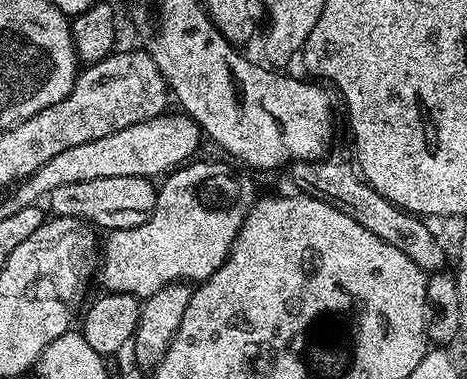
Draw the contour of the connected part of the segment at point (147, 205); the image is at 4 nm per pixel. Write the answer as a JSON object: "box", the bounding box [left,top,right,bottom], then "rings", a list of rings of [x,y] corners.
{"box":[48,175,158,231],"rings":[[[116,175],[112,179],[84,179],[84,183],[56,187],[56,191],[49,193],[48,202],[54,217],[74,217],[80,223],[99,225],[105,231],[113,231],[131,229],[147,221],[154,212],[157,198],[158,189],[151,178]]]}

